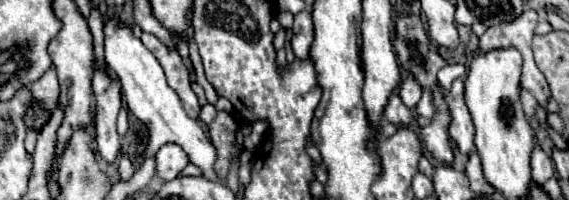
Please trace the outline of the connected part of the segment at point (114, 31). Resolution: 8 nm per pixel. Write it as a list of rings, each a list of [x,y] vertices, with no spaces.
[[[110,18],[104,24],[104,52],[106,52],[106,64],[118,74],[122,82],[122,92],[126,96],[126,104],[130,112],[142,120],[148,128],[150,142],[142,154],[142,158],[154,156],[160,146],[174,142],[184,148],[184,152],[190,156],[190,162],[202,170],[202,176],[212,180],[212,182],[224,182],[214,170],[216,162],[216,148],[210,144],[210,138],[206,138],[202,126],[188,118],[178,94],[168,86],[164,70],[160,62],[154,58],[154,54],[132,34],[130,28],[122,26],[120,20]]]

